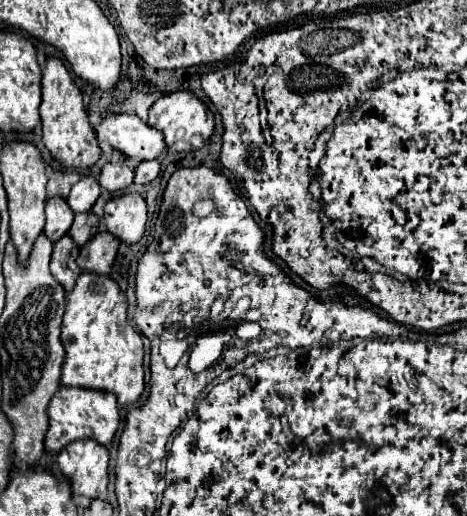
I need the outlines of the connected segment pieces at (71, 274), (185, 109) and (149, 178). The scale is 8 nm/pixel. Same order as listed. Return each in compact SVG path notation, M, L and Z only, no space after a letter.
M64 235L60 241L54 243L50 273L56 281L60 281L60 285L64 287L66 293L72 291L72 287L80 275L80 267L76 265L76 257L78 257L78 247L68 235Z
M176 91L176 93L160 97L150 109L148 123L152 127L160 129L160 133L164 133L166 147L174 153L198 151L198 149L202 149L202 145L214 133L214 115L212 115L212 111L190 91Z
M142 161L136 169L134 183L136 185L150 185L158 177L158 171L160 171L158 161Z

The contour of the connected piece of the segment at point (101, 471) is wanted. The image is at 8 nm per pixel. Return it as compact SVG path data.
M82 439L60 451L58 469L70 481L72 495L98 499L108 487L108 459L108 449L104 449L104 445Z

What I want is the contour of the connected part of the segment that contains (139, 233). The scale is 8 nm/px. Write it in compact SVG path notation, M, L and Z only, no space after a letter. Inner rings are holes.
M124 193L104 207L102 225L120 243L138 245L146 231L146 201L138 193Z

